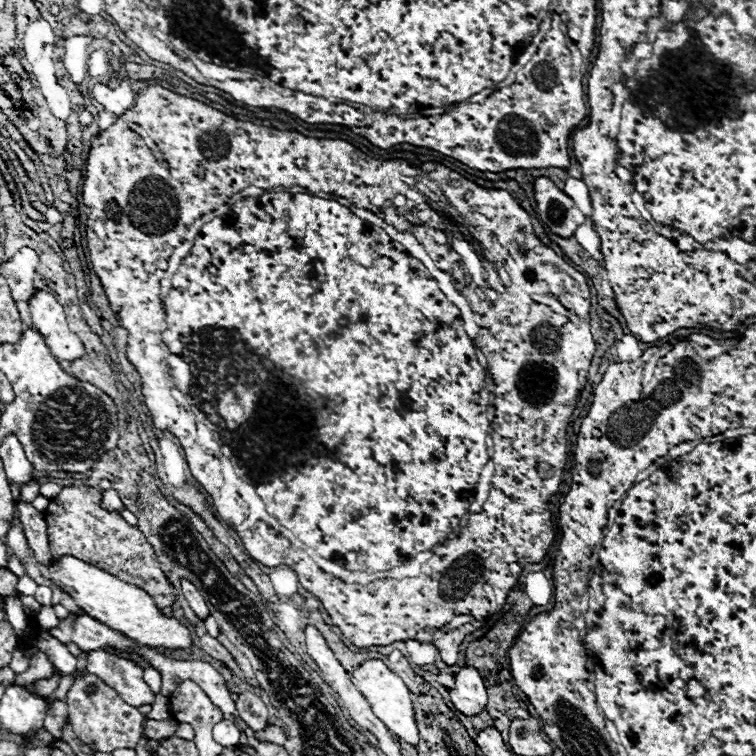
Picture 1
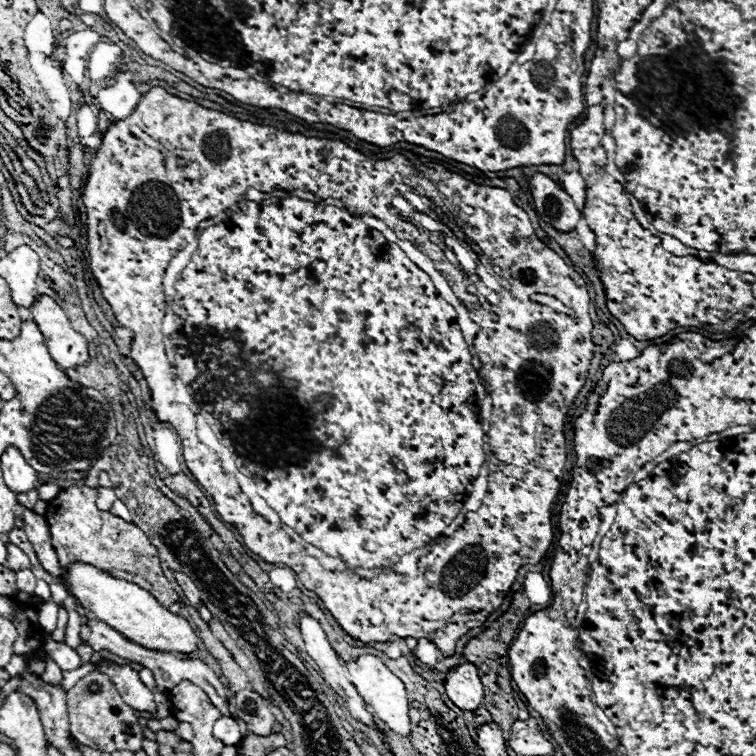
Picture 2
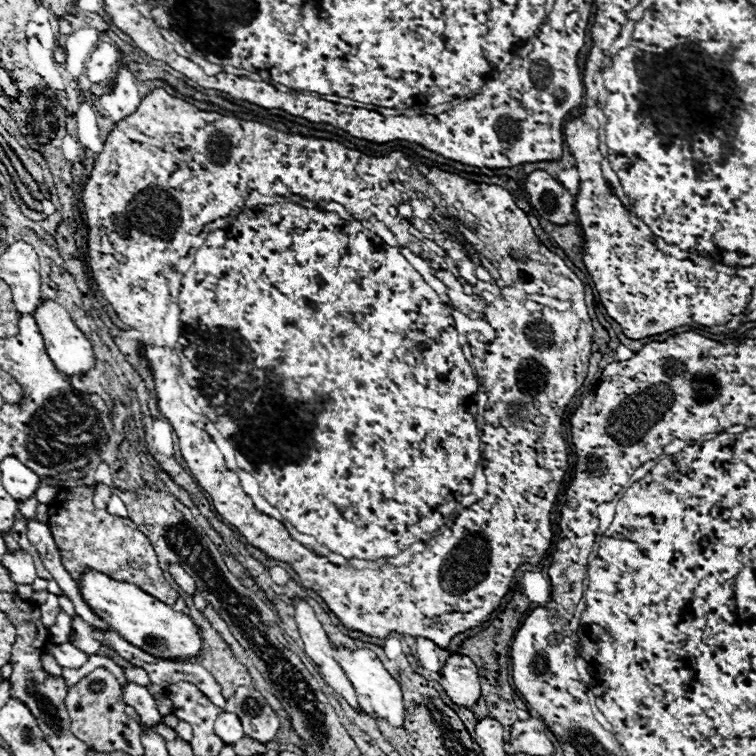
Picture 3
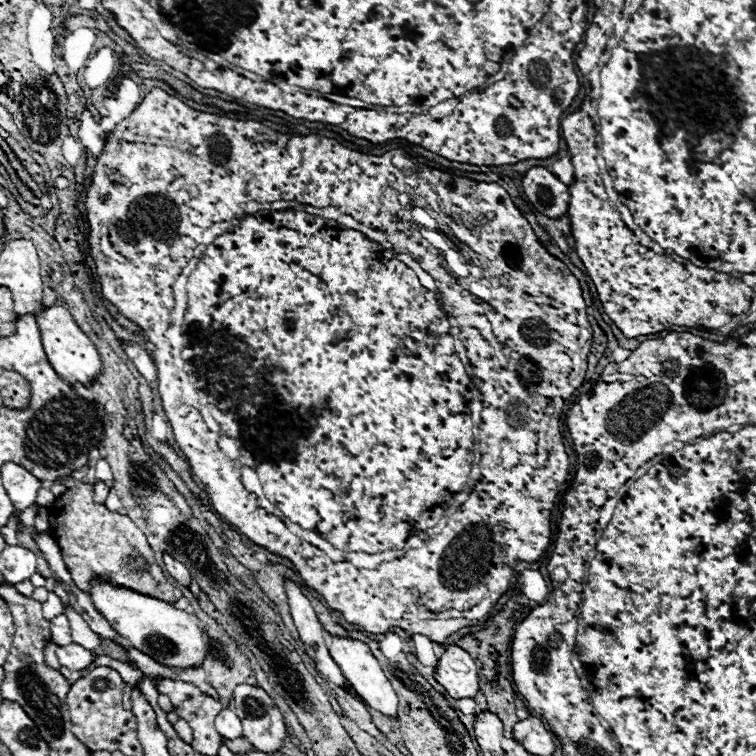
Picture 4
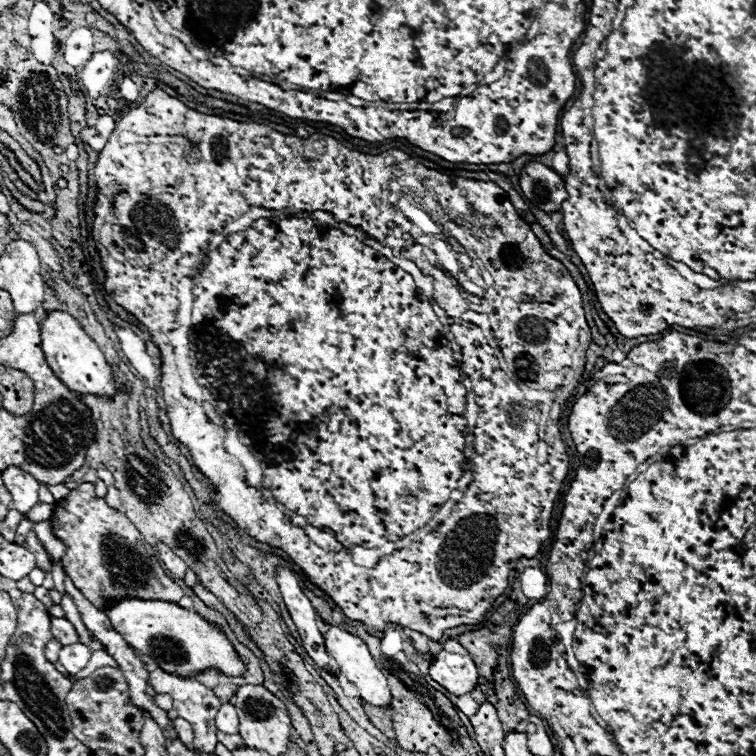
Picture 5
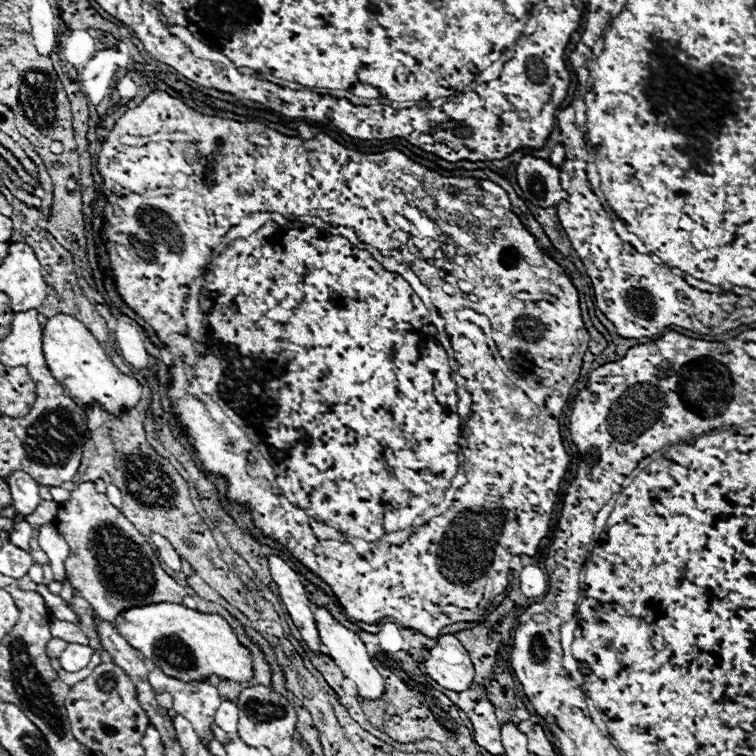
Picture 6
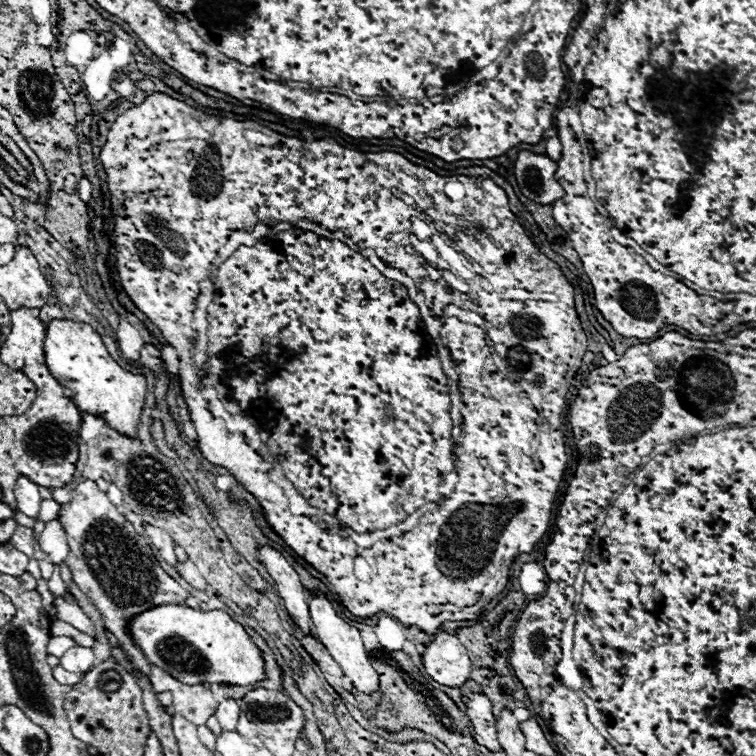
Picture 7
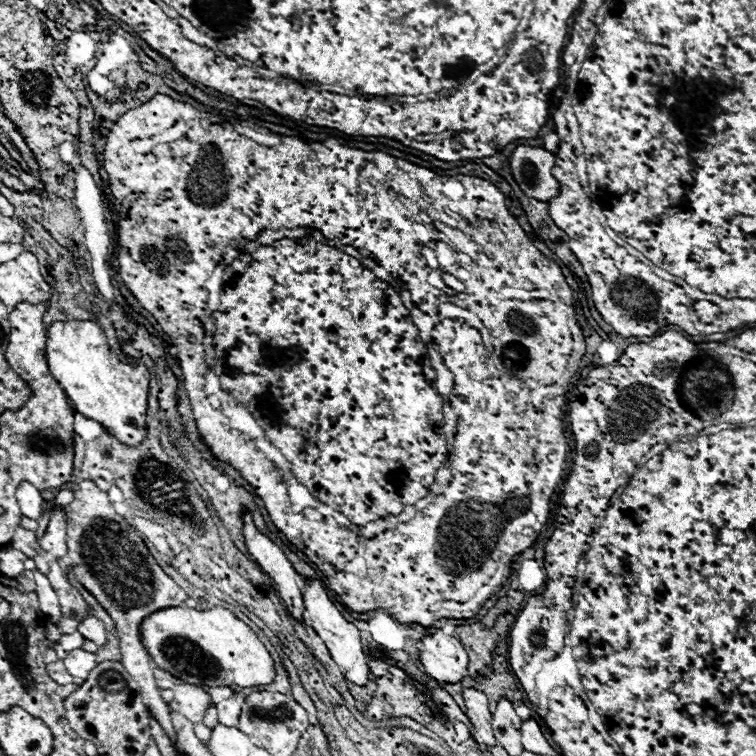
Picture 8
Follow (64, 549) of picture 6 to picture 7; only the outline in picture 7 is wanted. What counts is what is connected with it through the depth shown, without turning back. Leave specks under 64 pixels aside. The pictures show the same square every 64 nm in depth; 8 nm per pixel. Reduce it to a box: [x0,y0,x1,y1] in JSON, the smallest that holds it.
[38,520,68,564]

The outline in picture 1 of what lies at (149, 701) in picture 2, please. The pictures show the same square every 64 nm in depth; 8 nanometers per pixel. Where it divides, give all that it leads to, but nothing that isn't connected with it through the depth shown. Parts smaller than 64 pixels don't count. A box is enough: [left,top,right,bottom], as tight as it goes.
[86,650,154,708]

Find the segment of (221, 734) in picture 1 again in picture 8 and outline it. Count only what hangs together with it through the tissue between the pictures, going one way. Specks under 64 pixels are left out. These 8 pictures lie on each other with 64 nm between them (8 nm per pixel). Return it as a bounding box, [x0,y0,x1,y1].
[216,698,240,726]

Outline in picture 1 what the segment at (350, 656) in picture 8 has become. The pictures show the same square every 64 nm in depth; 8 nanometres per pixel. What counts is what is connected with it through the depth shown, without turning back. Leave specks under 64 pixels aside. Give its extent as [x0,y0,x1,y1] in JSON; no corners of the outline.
[352,660,418,746]

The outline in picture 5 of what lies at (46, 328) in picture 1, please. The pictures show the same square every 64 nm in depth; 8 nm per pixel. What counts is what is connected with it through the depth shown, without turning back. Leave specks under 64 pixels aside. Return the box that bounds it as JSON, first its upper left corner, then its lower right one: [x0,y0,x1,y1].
[40,310,120,398]

